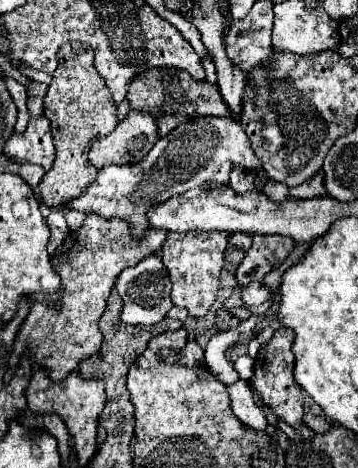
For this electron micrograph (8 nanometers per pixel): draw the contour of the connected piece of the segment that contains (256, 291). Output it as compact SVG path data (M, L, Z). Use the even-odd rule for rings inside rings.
M254 281L250 285L244 287L242 291L242 301L248 305L248 307L258 307L262 303L266 303L270 299L272 291L270 287L266 287L262 281Z

